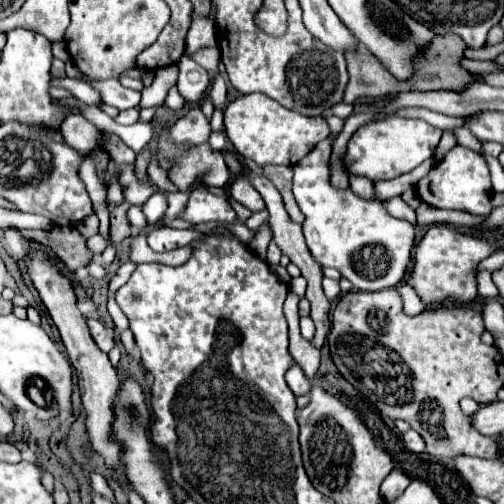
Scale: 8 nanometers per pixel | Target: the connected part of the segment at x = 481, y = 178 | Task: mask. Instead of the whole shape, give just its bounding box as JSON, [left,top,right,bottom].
[416,146,492,216]

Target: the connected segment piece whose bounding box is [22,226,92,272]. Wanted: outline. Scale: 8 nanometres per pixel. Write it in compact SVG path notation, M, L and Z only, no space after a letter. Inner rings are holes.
M54 226L52 230L22 230L22 236L36 240L52 248L58 258L68 266L68 270L86 268L92 262L92 252L86 246L86 238L72 226Z

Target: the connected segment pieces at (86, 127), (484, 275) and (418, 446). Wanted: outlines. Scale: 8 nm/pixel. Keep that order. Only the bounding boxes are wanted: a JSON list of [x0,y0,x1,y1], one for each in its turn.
[[60,114,102,154],[477,270,499,298],[404,428,424,452]]

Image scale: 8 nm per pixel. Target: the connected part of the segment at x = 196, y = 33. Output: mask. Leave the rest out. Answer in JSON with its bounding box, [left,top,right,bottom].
[186,16,218,56]

